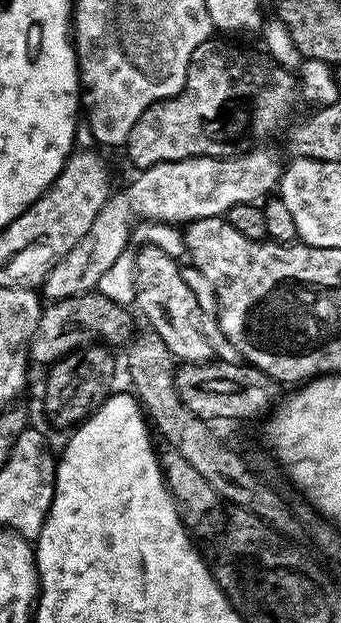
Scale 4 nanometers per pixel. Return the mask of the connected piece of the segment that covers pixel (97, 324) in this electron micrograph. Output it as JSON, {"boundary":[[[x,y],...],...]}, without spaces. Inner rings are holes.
{"boundary":[[[91,290],[79,296],[69,296],[57,302],[50,302],[43,307],[42,317],[36,326],[34,336],[28,345],[28,356],[43,366],[84,348],[87,344],[99,342],[107,346],[125,345],[135,335],[134,320],[130,317],[129,307],[117,304],[97,290]]]}

